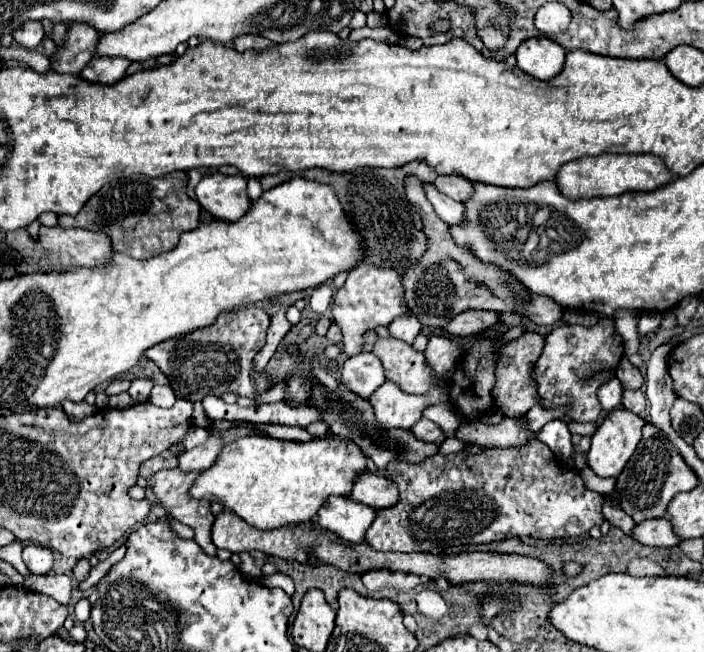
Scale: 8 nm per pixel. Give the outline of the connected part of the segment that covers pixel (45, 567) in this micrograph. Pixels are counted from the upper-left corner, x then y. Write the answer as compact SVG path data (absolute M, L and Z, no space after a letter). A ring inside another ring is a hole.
M25 544L23 546L23 562L33 574L49 574L53 566L53 552L45 546Z

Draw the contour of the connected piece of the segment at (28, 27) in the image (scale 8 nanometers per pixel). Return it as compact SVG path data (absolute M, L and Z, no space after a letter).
M25 22L25 24L21 24L19 28L13 30L15 42L17 42L19 46L29 48L29 50L37 48L37 46L41 44L43 36L45 36L45 32L43 32L41 22Z

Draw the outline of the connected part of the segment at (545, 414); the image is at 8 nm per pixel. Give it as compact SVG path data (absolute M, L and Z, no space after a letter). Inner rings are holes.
M533 406L525 416L525 424L527 424L527 430L531 432L539 432L547 422L551 422L553 418L561 418L565 416L565 408L557 408L557 410L545 410L545 408L537 408Z

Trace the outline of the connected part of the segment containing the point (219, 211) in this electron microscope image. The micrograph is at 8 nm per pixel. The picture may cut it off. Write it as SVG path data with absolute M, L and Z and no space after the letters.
M211 174L203 176L195 188L197 200L203 210L209 210L217 220L237 222L251 208L251 198L247 196L247 178Z

